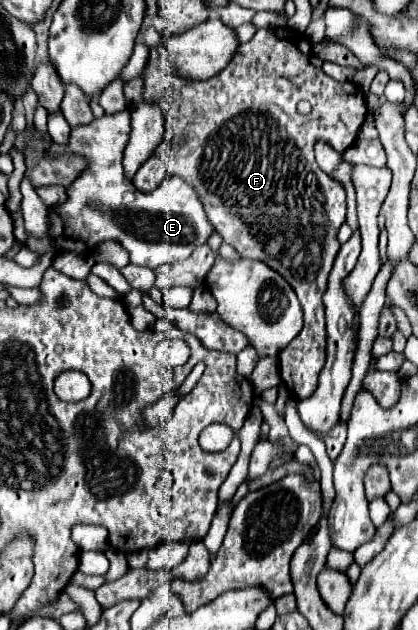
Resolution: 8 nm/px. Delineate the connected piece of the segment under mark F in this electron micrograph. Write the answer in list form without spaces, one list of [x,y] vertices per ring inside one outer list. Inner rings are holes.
[[[262,28],[254,34],[254,38],[246,44],[240,44],[238,46],[238,52],[234,54],[234,60],[230,60],[230,64],[218,72],[216,76],[208,78],[208,80],[186,80],[182,76],[178,76],[172,68],[170,68],[170,60],[168,60],[168,52],[164,46],[154,46],[150,48],[150,60],[142,72],[144,76],[144,100],[154,100],[158,102],[160,108],[164,108],[164,116],[166,116],[166,132],[164,132],[164,140],[160,142],[158,150],[154,152],[154,158],[156,162],[146,162],[142,164],[134,178],[132,178],[132,184],[140,190],[140,192],[150,192],[154,190],[166,176],[180,176],[184,178],[200,196],[200,202],[204,206],[204,212],[210,220],[210,224],[214,226],[214,230],[224,238],[226,244],[234,246],[242,258],[252,258],[252,260],[262,260],[264,264],[268,264],[270,268],[278,270],[286,280],[288,284],[294,288],[300,304],[302,304],[302,310],[304,310],[304,328],[302,332],[280,352],[280,376],[286,384],[286,388],[296,396],[296,398],[308,398],[314,394],[316,386],[318,386],[318,374],[324,366],[324,304],[322,304],[322,296],[328,288],[328,274],[332,270],[332,264],[334,264],[334,258],[338,254],[338,248],[340,248],[340,242],[336,240],[336,234],[338,234],[338,228],[344,224],[346,220],[346,190],[342,186],[342,182],[330,178],[326,172],[322,172],[314,160],[314,144],[316,142],[326,142],[330,144],[337,152],[343,153],[347,150],[348,146],[354,143],[354,138],[358,136],[358,130],[364,122],[364,116],[366,116],[366,102],[364,102],[364,94],[360,92],[358,86],[354,86],[352,82],[338,82],[334,78],[330,78],[322,68],[316,68],[310,64],[310,58],[312,58],[312,44],[308,42],[308,38],[292,28]],[[298,102],[310,102],[312,110],[310,114],[302,116],[298,112]]]

